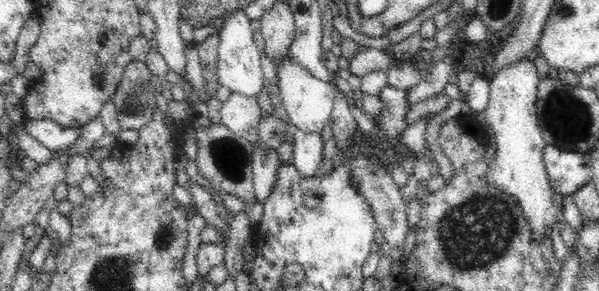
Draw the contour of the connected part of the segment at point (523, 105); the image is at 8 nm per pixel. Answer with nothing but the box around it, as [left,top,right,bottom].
[476,57,559,243]

